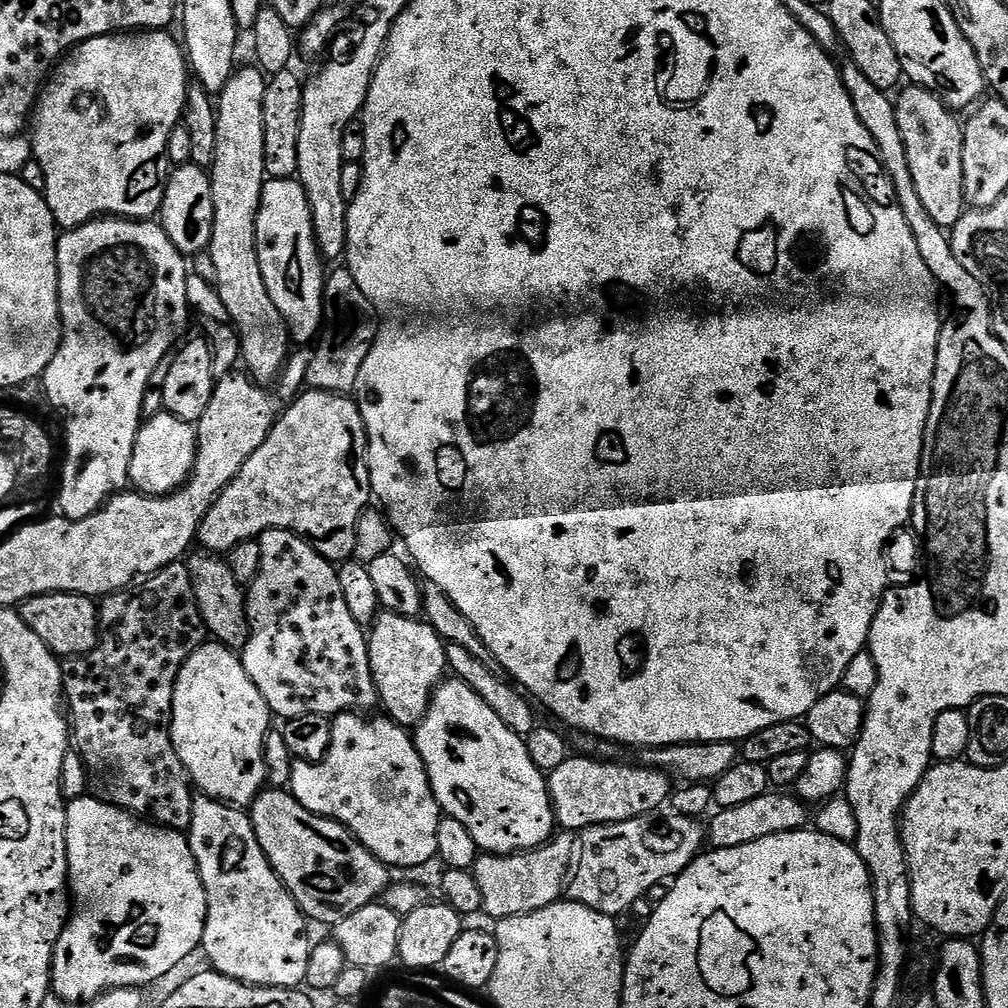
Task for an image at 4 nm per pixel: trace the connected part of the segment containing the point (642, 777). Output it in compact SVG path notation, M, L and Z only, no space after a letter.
M572 754L566 762L562 762L562 766L558 766L558 770L547 773L548 793L561 829L579 834L593 824L617 824L659 813L656 811L669 803L674 784L667 772L639 763L620 763Z

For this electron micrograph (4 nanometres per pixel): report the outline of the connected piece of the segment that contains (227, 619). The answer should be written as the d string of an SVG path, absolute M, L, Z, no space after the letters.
M216 554L199 555L189 555L186 563L192 575L194 598L204 619L207 635L215 643L225 644L233 650L243 650L248 641L248 606L245 589L234 578L227 559Z

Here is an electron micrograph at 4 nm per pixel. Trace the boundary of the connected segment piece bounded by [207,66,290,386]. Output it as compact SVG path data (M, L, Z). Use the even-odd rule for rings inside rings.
M237 67L219 92L216 104L218 150L210 169L214 194L214 234L208 250L218 269L216 289L226 305L229 321L240 333L240 354L247 375L255 383L268 386L283 373L290 355L288 324L270 302L270 290L262 278L256 249L256 219L264 189L264 101L265 73L259 67Z

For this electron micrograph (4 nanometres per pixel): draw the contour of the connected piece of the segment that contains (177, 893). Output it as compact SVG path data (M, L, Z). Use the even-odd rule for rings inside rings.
M95 794L80 796L77 800L69 799L66 807L66 854L68 855L68 888L70 900L76 909L71 909L68 922L62 930L62 938L58 938L54 958L52 959L51 991L59 1000L70 1002L73 1006L87 1006L92 1000L97 1000L104 992L115 988L147 989L147 984L168 976L192 951L199 949L204 942L204 927L208 917L208 899L202 886L200 871L196 865L194 854L188 845L188 837L183 831L165 828L155 822L134 816L125 808L116 808Z

